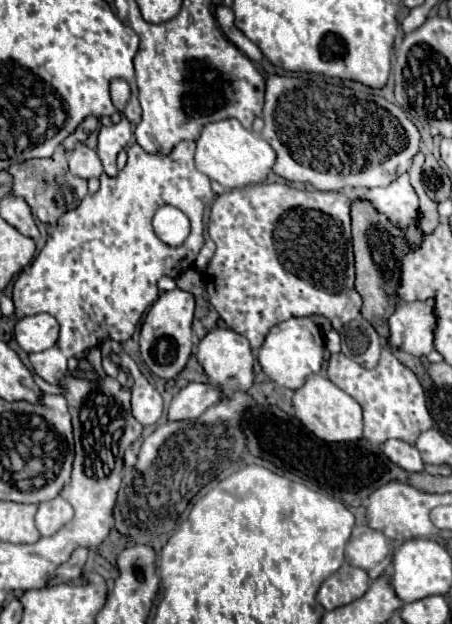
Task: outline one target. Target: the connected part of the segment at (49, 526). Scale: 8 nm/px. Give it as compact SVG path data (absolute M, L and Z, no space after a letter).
M55 498L51 502L39 504L39 510L35 514L35 524L41 536L53 536L59 532L69 520L73 518L73 508L65 498Z

